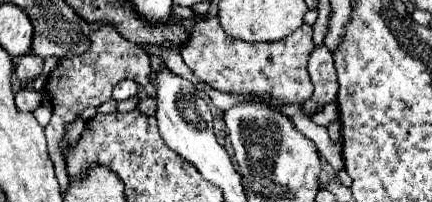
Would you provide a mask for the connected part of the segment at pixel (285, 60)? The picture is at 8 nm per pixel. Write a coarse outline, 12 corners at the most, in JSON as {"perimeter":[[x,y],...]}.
{"perimeter":[[219,18],[181,50],[219,92],[313,94],[311,26],[279,42],[239,42]]}

